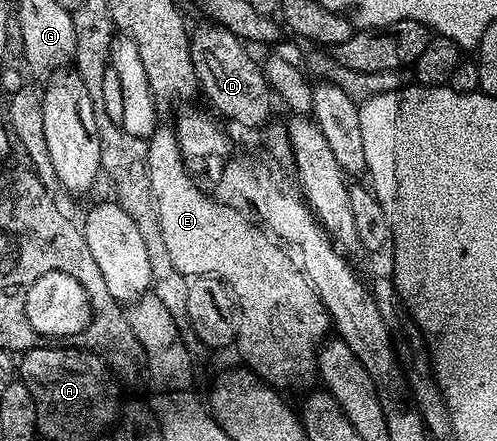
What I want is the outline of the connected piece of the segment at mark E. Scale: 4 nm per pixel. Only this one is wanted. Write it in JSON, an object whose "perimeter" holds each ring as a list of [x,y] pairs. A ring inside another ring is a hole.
{"perimeter":[[[156,129],[148,143],[147,154],[152,154],[152,166],[146,168],[158,205],[164,244],[168,244],[172,264],[176,264],[181,274],[194,280],[234,279],[240,302],[239,315],[246,310],[246,306],[266,310],[266,314],[243,314],[240,320],[258,322],[254,328],[264,328],[264,322],[272,322],[272,338],[314,338],[310,342],[310,354],[306,360],[317,363],[319,351],[331,333],[332,323],[324,304],[296,265],[295,259],[290,259],[285,254],[287,251],[261,225],[255,224],[249,217],[246,219],[241,209],[216,201],[194,181],[186,170],[178,147],[178,135],[173,129]],[[162,180],[170,180],[170,202],[162,202]],[[246,286],[250,286],[250,290],[246,290]],[[246,294],[258,294],[262,302],[254,302],[254,298],[246,302]]]}

